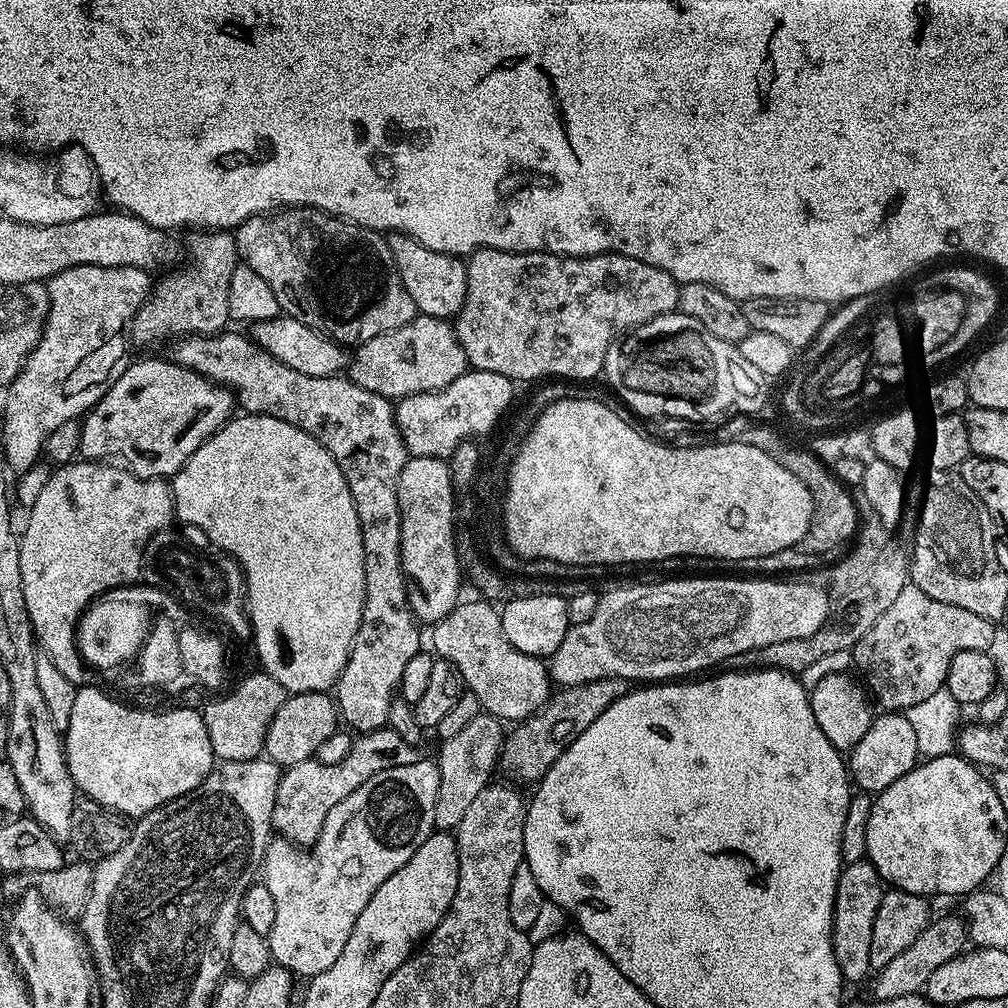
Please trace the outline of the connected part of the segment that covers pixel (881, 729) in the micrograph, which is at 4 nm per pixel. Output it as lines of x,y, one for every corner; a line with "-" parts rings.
885,711
873,719
870,730
866,730
862,742
852,748
846,763
850,769
851,783
861,793
879,794
886,790
886,786
890,786
890,782
898,782
902,774
915,768
920,759
914,729
906,716
900,712

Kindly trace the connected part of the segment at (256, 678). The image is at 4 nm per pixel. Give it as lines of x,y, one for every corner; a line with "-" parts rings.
263,670
255,671
242,677
221,700
212,700
202,708
206,734
210,734
212,754
217,761
246,762
264,752
270,722
278,714
286,693
278,678

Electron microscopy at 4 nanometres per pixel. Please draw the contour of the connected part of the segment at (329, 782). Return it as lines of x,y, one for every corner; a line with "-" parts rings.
387,726
357,735
355,739
348,753
337,764
327,764
321,758
313,758
289,764
283,769
274,799
272,827
288,843
297,846
315,844
322,834
326,814
330,814
330,810
334,810
342,798
350,798
350,794
354,794
354,790
358,790
366,778
374,778
378,770
386,770
390,766
410,766
410,762
418,762
422,758
417,745
406,742
402,734

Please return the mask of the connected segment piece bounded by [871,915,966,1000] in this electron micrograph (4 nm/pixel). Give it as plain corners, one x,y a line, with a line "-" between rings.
959,915
956,916
944,916
938,919
935,917
929,921
927,927
921,934
918,934
918,938
906,950
880,968
875,973
876,978
872,986
873,992
871,992
873,997
878,1000
889,1000
890,998
917,995
923,991
934,971
938,970
943,963
965,951
966,924

